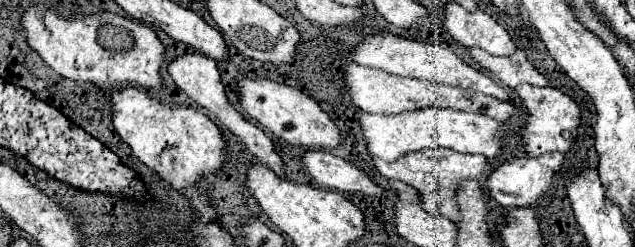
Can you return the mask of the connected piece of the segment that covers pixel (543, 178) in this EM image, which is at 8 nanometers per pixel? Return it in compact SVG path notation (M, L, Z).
M543 154L539 158L515 158L509 162L503 162L499 168L495 168L495 172L489 176L487 186L491 196L505 208L521 208L521 206L533 206L533 202L537 202L537 198L541 198L541 194L545 194L545 190L549 190L553 178L561 172L563 166L563 154Z

